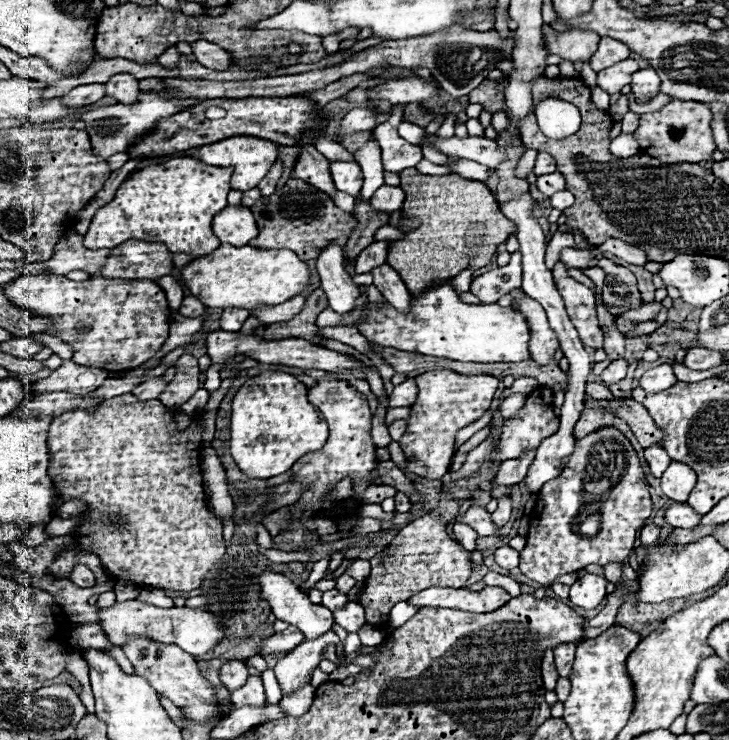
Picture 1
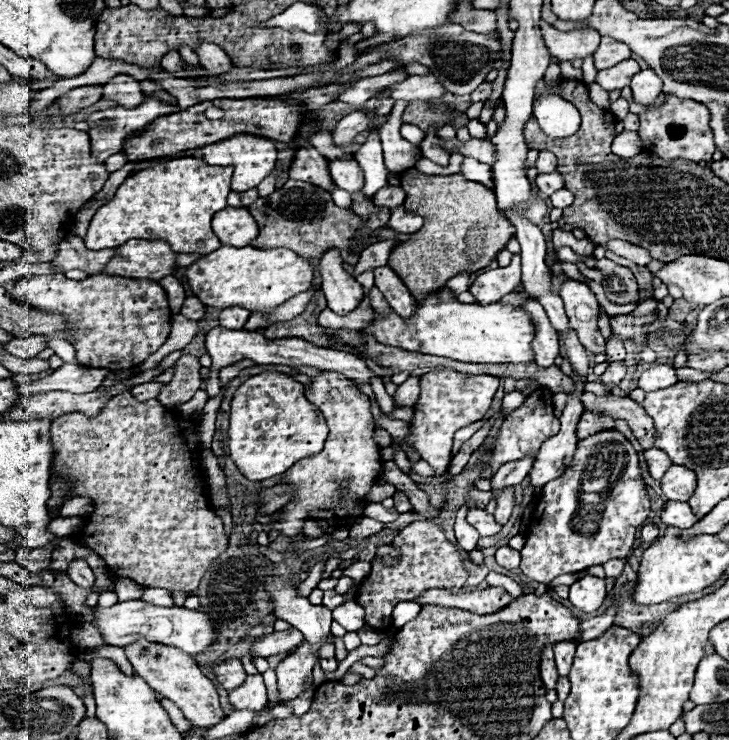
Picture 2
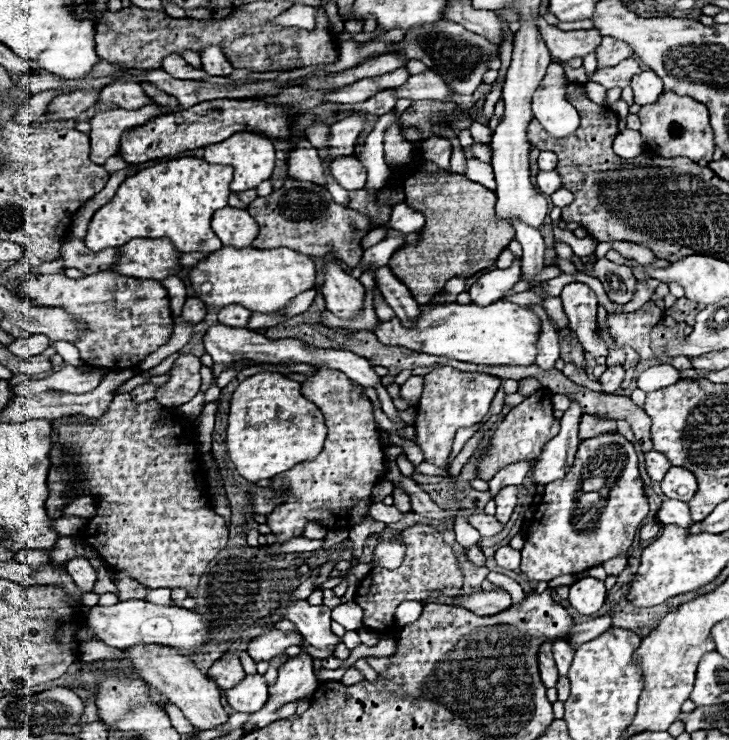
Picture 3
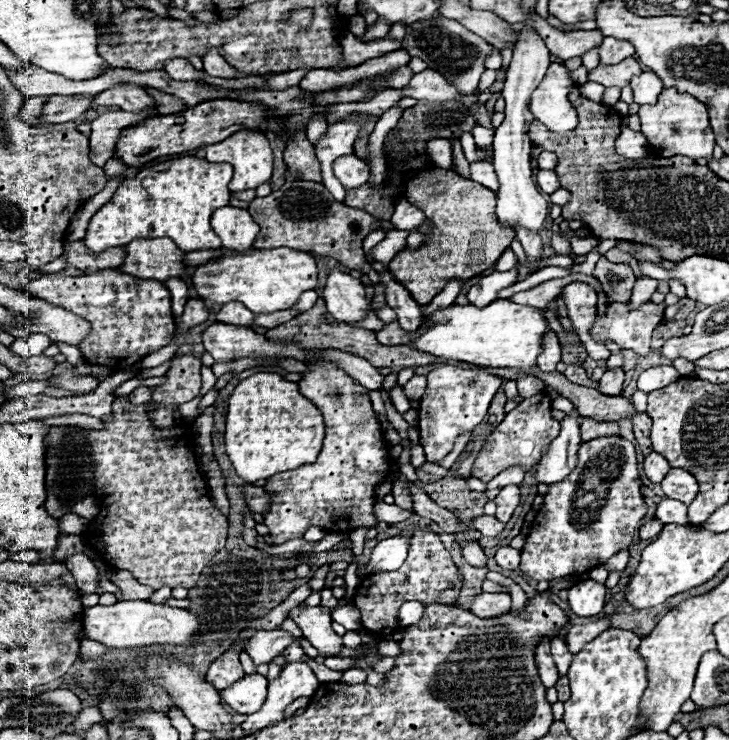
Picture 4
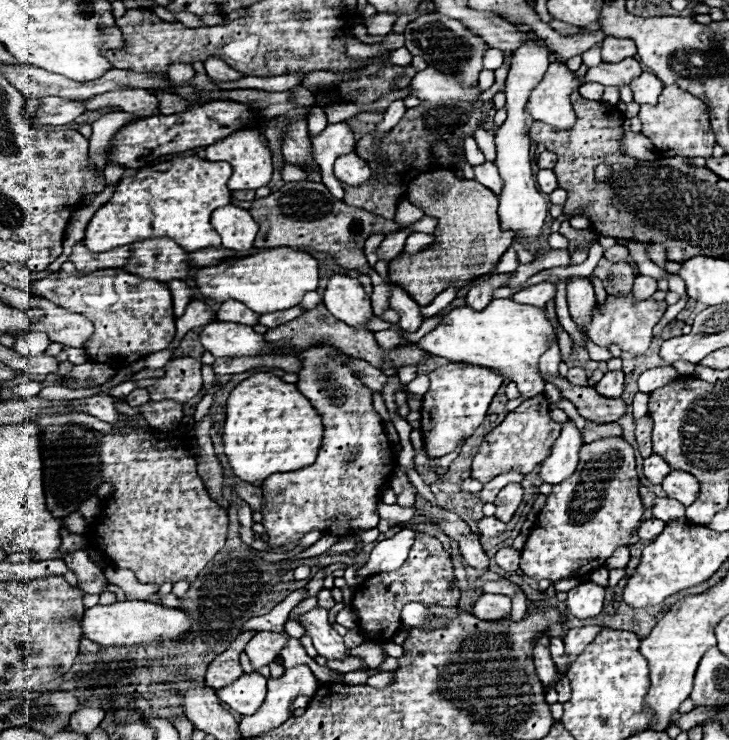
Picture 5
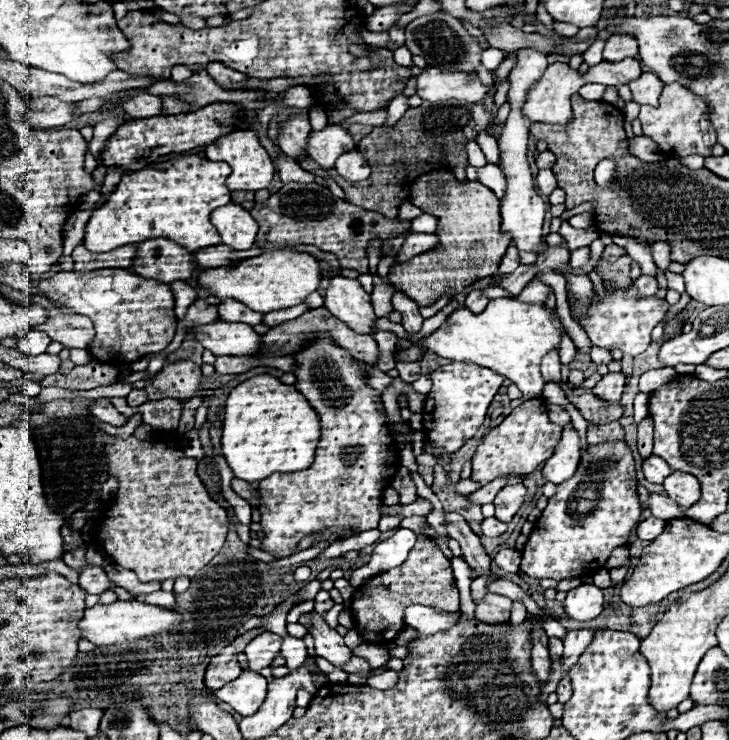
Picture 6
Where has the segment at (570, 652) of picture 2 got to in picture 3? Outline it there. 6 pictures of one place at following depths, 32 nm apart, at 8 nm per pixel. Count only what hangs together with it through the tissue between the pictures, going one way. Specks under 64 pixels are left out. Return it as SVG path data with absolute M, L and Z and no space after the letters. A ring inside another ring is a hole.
M556 640L556 642L552 644L552 654L554 654L554 660L556 660L556 666L558 666L560 676L566 676L568 670L570 670L572 658L574 658L572 646L570 646L566 640Z

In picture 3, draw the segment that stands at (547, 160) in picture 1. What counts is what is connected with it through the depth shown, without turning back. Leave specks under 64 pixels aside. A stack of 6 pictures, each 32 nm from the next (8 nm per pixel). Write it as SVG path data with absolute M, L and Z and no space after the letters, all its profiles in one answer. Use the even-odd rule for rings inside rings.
M540 152L540 156L538 156L538 168L540 170L554 170L556 168L556 156L554 156L554 152Z

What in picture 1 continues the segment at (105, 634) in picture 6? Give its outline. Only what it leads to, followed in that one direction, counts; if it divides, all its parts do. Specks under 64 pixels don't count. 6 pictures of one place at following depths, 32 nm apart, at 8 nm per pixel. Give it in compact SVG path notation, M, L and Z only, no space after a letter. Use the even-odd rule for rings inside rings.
M126 600L110 608L100 608L98 614L98 624L114 646L122 646L126 640L134 640L134 636L146 636L148 640L176 644L192 656L202 656L212 650L224 636L224 626L218 622L218 618L196 608L158 608L138 600Z

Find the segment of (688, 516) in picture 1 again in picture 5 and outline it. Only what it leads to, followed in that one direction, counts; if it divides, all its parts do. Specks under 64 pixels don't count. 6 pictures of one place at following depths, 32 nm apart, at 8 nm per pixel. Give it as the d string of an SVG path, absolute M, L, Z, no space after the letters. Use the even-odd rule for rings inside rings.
M654 496L654 506L652 506L652 512L654 512L654 518L660 518L664 522L670 522L670 520L686 520L684 516L684 506L672 498L660 498L660 496Z

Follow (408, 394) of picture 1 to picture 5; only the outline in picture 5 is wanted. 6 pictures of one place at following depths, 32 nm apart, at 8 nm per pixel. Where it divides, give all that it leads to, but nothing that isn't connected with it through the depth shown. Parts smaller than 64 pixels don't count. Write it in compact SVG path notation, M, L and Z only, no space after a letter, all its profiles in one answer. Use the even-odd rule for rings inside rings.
M418 376L418 378L414 378L414 380L408 384L408 390L410 390L412 394L426 394L428 388L430 388L428 376Z

